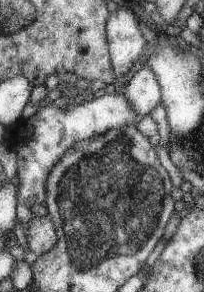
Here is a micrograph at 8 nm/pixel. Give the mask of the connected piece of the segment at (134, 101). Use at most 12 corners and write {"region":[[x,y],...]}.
{"region":[[142,62],[124,95],[139,117],[163,98],[155,69]]}

